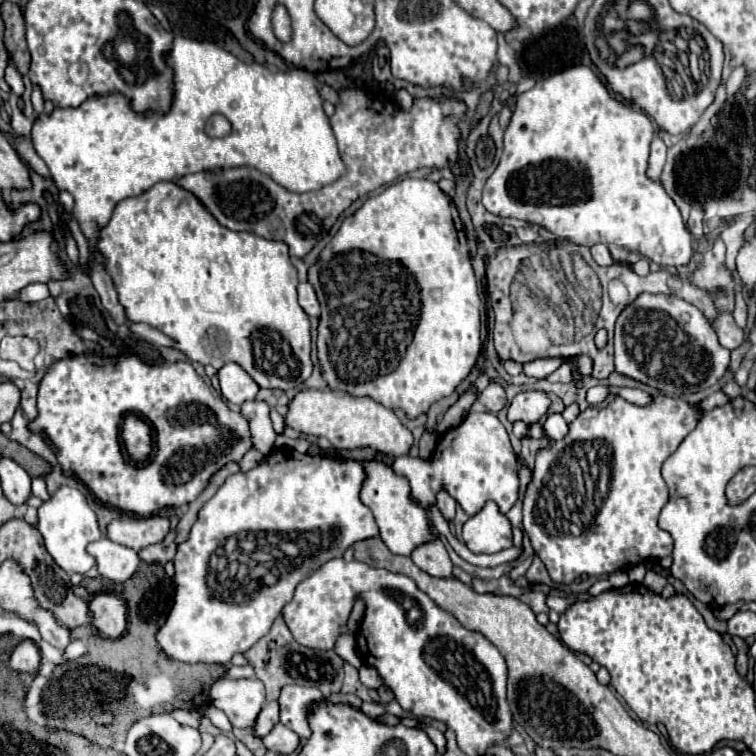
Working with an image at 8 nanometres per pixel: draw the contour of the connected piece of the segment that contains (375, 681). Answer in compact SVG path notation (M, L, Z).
M361 666L361 668L359 668L359 680L361 680L367 688L379 688L379 686L381 686L379 672L377 672L373 666Z

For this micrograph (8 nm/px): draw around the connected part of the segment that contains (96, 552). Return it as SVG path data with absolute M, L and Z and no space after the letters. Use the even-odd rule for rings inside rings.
M101 538L87 546L87 552L97 560L97 572L101 578L115 584L123 584L133 576L139 566L139 556L127 546L119 546L109 538Z

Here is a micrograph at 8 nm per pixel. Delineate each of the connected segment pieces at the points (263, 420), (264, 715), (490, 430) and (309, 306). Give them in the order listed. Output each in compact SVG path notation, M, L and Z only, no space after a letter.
M247 400L241 404L241 416L249 422L253 448L257 448L261 454L267 454L277 438L269 418L269 404L263 400Z
M269 702L269 704L265 704L261 708L261 712L259 712L259 716L257 716L255 724L253 724L253 734L259 736L259 738L265 736L265 734L271 732L271 728L277 722L279 722L279 706L277 706L277 702Z
M469 412L459 426L441 436L429 458L405 454L395 458L393 470L409 478L411 498L427 510L427 514L431 506L437 504L437 494L441 490L453 496L469 516L475 516L487 500L493 500L499 512L505 514L519 494L517 458L503 424L493 412Z
M309 282L299 284L297 286L297 292L299 292L299 304L301 304L301 308L309 316L319 316L319 302L317 302L317 296L315 296L313 286Z

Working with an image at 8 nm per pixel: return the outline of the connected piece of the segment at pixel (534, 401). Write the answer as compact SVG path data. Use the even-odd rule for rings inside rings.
M521 392L509 404L507 420L509 422L521 420L527 426L535 424L535 422L539 422L547 414L549 404L551 404L551 400L547 398L545 392Z

